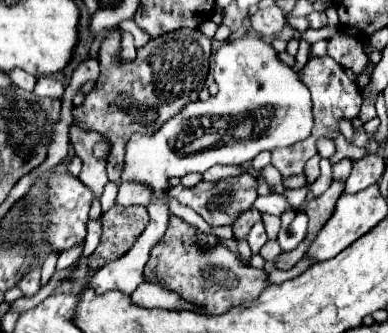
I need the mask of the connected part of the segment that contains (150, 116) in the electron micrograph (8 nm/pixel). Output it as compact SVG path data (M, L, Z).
M111 29L99 47L101 75L93 91L85 95L81 107L73 109L73 119L83 129L103 133L111 141L109 153L109 179L119 181L125 167L125 143L133 133L153 135L161 125L177 115L187 103L197 101L199 91L209 73L211 39L201 31L177 29L173 33L151 39L145 47L137 49L135 61L121 61L121 35Z

